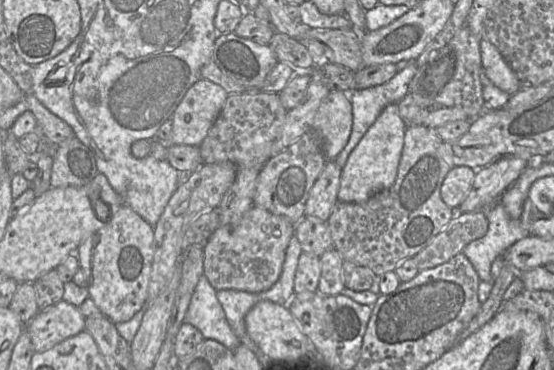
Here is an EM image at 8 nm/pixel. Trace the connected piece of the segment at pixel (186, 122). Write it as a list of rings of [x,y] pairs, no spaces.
[[[199,79],[195,82],[189,90],[186,92],[185,96],[183,97],[182,101],[176,108],[173,116],[172,116],[172,131],[171,135],[166,140],[160,140],[167,148],[171,145],[190,145],[190,146],[198,146],[206,137],[209,129],[213,125],[214,121],[220,114],[227,96],[229,94],[218,84],[215,84],[206,79]]]

